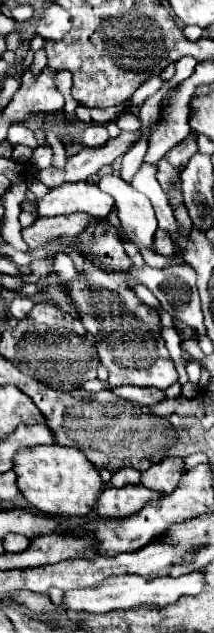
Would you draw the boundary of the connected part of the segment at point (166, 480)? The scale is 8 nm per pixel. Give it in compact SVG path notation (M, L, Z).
M168 457L156 465L152 465L148 471L142 473L142 485L148 489L170 493L178 487L180 477L184 475L184 461L180 457Z

